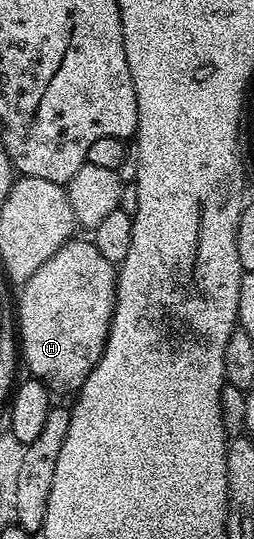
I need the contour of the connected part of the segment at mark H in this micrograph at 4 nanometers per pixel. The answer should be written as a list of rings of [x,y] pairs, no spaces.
[[[74,237],[64,243],[26,281],[19,291],[16,318],[19,320],[19,355],[29,366],[28,374],[49,388],[50,392],[76,393],[95,369],[109,336],[113,310],[117,304],[118,268],[88,238]]]

